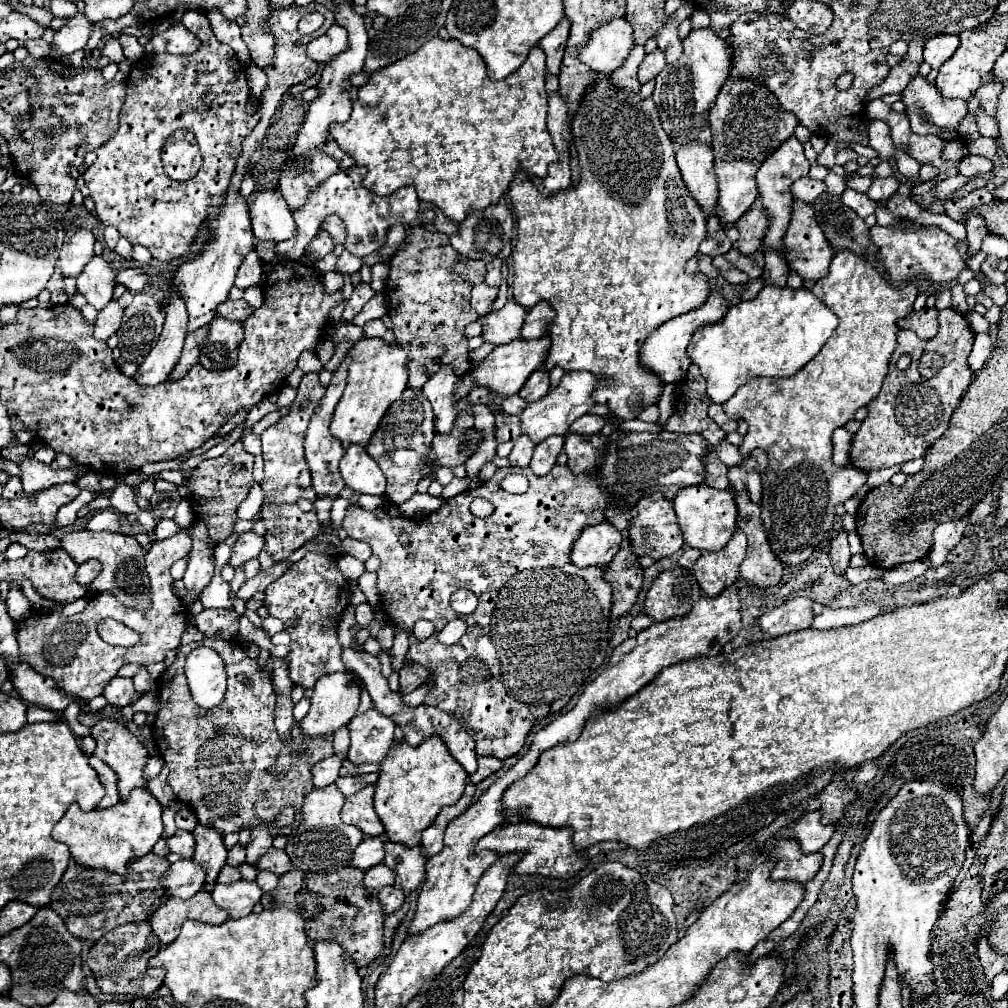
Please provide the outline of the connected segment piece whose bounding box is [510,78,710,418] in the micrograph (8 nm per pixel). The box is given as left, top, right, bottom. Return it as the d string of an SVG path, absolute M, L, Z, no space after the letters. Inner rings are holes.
M602 78L584 96L584 100L580 104L580 110L576 112L576 116L572 120L572 134L574 134L574 144L576 144L576 150L578 150L580 168L582 168L582 176L580 176L580 182L578 182L576 188L568 188L568 190L548 198L548 196L542 196L534 188L534 184L528 180L528 176L524 172L520 172L514 178L514 182L510 184L510 198L514 202L514 210L516 210L516 246L514 246L514 254L512 254L512 262L514 262L512 296L518 304L522 304L528 310L534 308L540 300L544 300L556 312L554 322L548 324L548 336L550 336L552 344L550 344L548 356L542 364L542 368L546 372L550 372L556 366L564 368L564 372L588 370L588 372L592 372L594 376L600 378L596 390L592 392L592 400L596 404L606 404L610 408L608 416L638 418L638 414L642 412L640 408L650 406L650 404L658 404L658 398L660 398L662 388L664 388L664 382L652 370L642 366L640 354L638 354L640 346L644 344L644 340L650 336L652 330L656 330L658 326L662 326L670 318L676 318L676 316L686 314L690 310L702 308L704 302L708 300L708 294L710 294L708 280L704 280L704 276L686 274L686 262L692 256L698 254L698 246L706 238L706 214L702 214L702 210L692 200L692 196L688 194L688 190L682 182L682 176L678 172L678 164L674 160L672 140L662 130L662 124L660 124L660 118L656 114L656 106L654 106L652 100L644 100L644 98L640 98L640 94L628 94L624 90L616 90L606 78Z

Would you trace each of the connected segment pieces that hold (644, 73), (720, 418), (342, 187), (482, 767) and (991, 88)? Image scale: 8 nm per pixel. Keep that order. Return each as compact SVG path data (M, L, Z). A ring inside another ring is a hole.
M654 50L650 54L646 54L644 62L640 64L640 70L638 70L638 80L640 84L646 84L650 82L652 78L658 76L658 72L666 66L666 60L664 60L664 52L662 50Z
M710 404L710 408L708 408L708 416L716 422L716 424L720 424L720 428L726 432L726 434L730 434L730 432L734 432L738 426L726 426L728 422L730 422L730 418L724 414L724 410L722 410L722 406L716 406L716 404Z
M354 166L350 170L340 170L336 176L328 178L328 182L324 182L324 186L320 186L320 190L312 192L312 198L308 200L308 204L302 210L294 212L294 220L298 226L296 238L290 238L286 242L278 242L274 252L278 256L288 258L288 260L300 260L304 256L308 242L316 236L320 224L324 222L324 218L330 214L336 214L346 224L347 238L344 247L354 256L364 258L386 244L386 234L388 234L388 228L392 224L396 224L396 222L408 224L418 216L420 202L418 202L414 186L400 188L398 194L382 198L382 196L366 190L362 180L364 180L364 170L358 166Z
M480 756L480 758L478 758L478 770L470 776L470 782L472 782L472 784L478 784L478 782L482 782L484 778L488 778L490 774L498 772L500 768L502 768L502 762L500 762L500 760L488 758L488 756Z
M988 82L984 86L980 86L980 90L976 92L978 100L980 100L980 106L986 114L990 114L992 118L996 116L996 102L998 102L998 94L1002 92L1002 84L998 82Z

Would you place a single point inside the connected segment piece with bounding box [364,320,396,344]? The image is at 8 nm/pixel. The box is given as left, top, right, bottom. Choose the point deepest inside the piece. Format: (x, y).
(375, 328)

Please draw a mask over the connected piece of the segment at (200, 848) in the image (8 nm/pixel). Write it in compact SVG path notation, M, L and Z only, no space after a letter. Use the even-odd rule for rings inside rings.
M200 824L194 830L194 838L196 838L196 852L192 860L206 870L206 884L214 886L222 866L226 864L224 838L216 830Z

